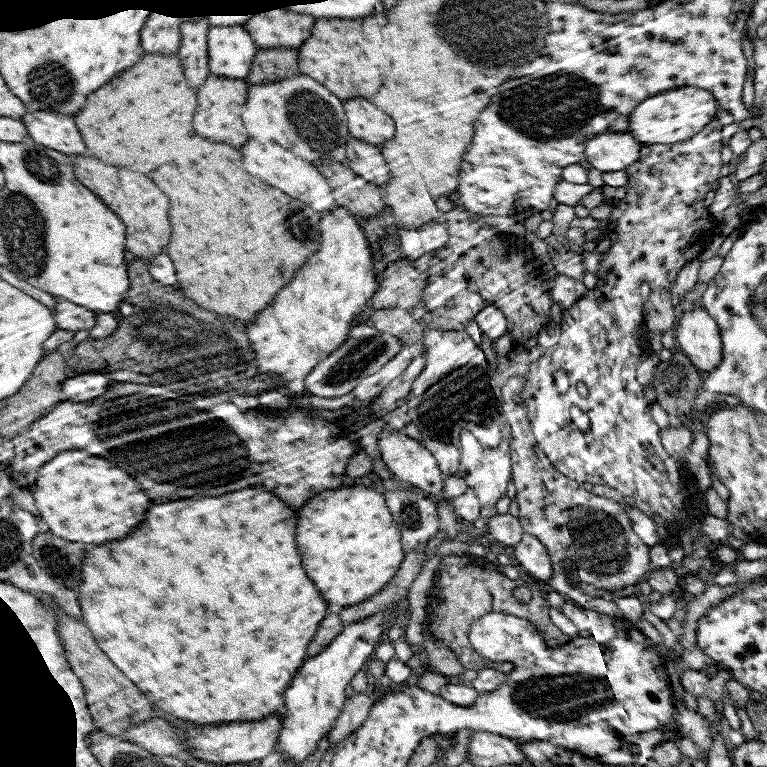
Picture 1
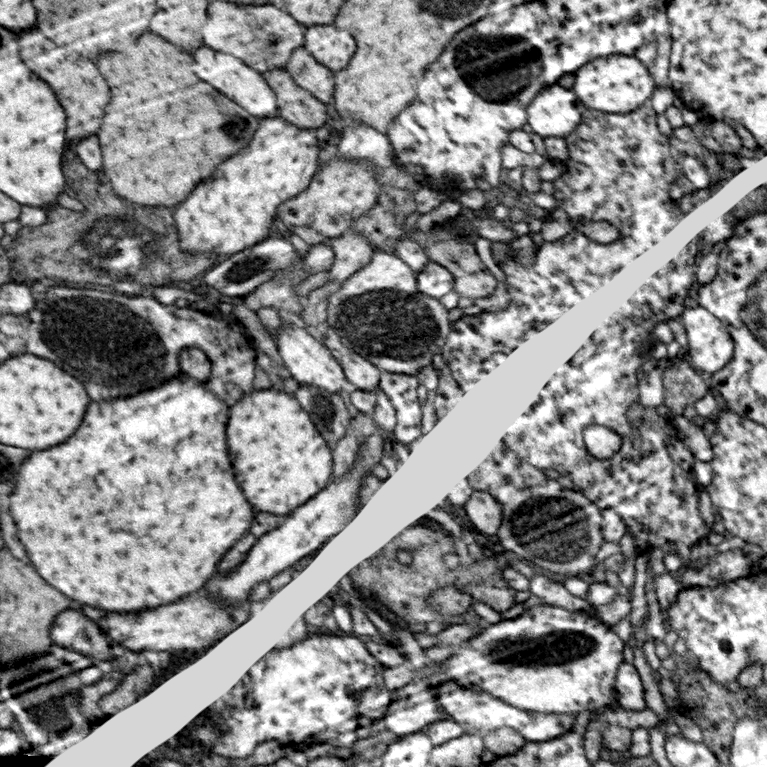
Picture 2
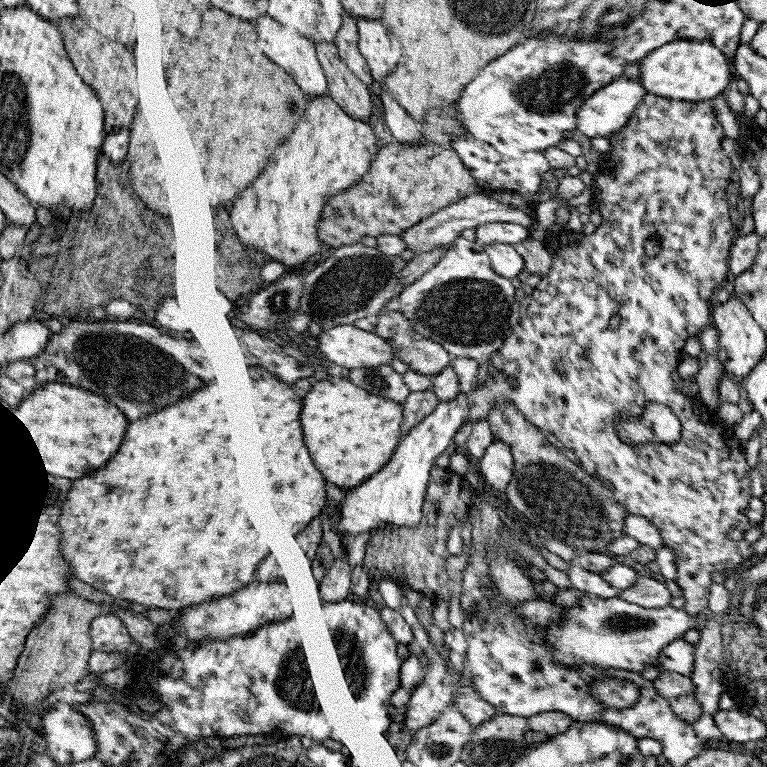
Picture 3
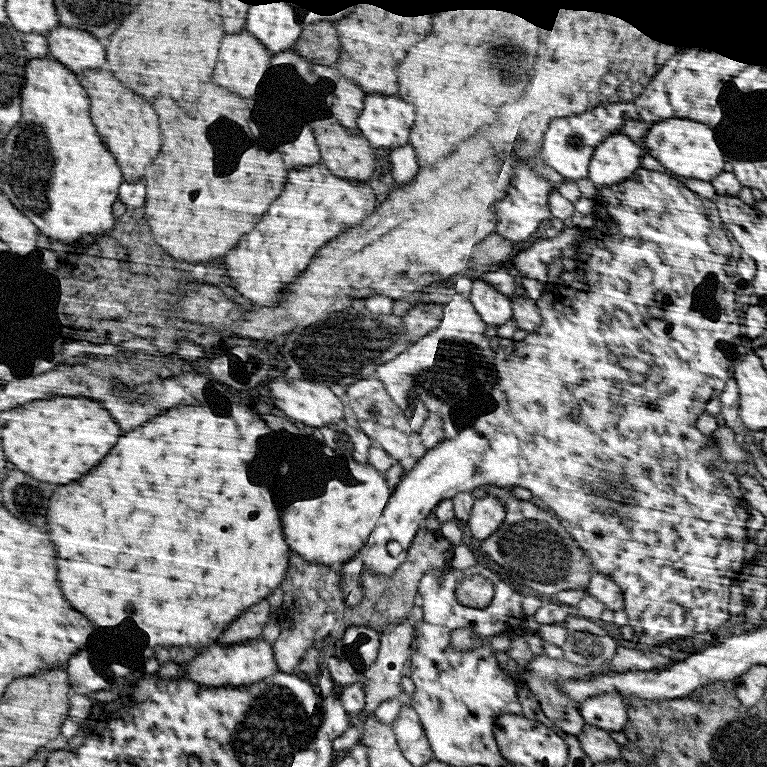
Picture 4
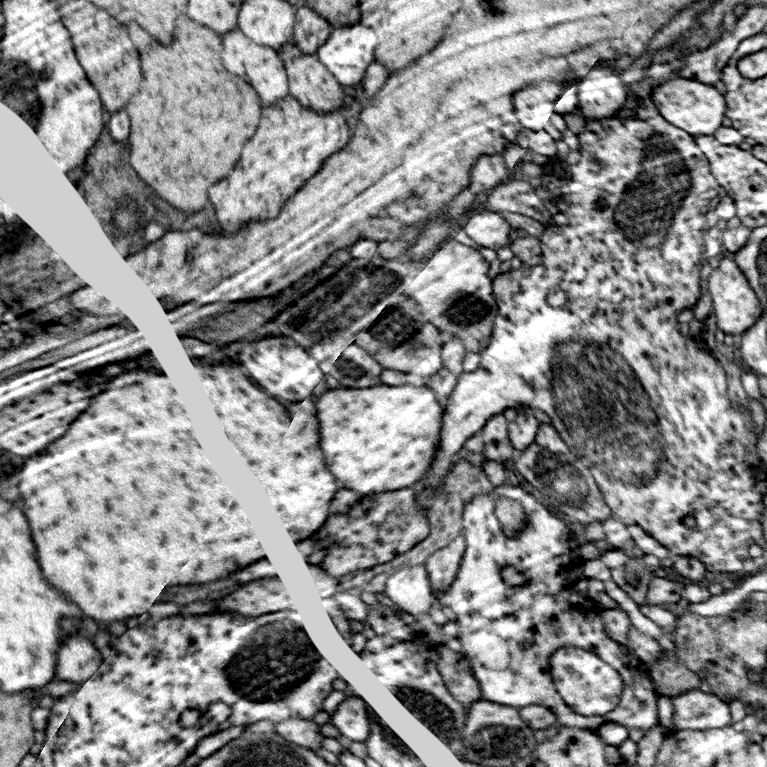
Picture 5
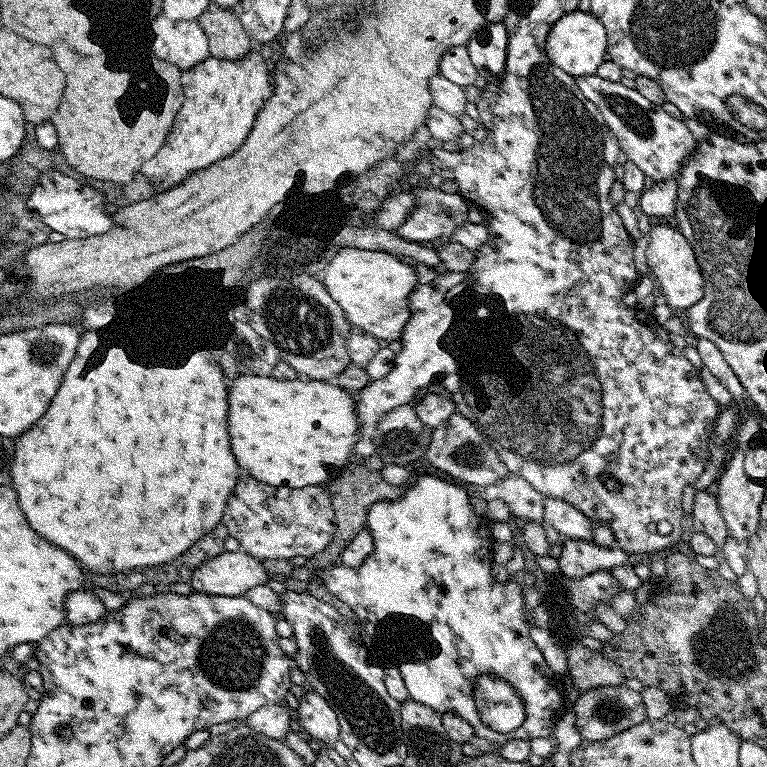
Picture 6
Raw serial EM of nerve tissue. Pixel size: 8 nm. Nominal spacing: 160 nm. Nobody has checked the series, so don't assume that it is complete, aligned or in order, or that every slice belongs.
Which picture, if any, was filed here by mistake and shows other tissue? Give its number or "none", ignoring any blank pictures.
none

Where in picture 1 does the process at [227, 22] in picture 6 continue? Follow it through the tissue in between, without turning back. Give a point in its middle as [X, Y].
[352, 193]

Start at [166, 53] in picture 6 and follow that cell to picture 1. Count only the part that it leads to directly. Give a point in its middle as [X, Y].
[280, 168]

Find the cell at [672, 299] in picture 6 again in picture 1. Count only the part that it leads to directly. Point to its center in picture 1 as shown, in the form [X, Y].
[698, 336]

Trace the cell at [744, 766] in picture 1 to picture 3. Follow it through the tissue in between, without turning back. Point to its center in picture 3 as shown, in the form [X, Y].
[736, 727]

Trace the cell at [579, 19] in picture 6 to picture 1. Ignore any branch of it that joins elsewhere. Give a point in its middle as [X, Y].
[674, 116]

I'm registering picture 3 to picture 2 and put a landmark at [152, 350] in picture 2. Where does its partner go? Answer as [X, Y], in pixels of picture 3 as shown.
[186, 376]

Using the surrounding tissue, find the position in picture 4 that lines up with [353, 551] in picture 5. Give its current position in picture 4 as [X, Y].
[309, 624]

